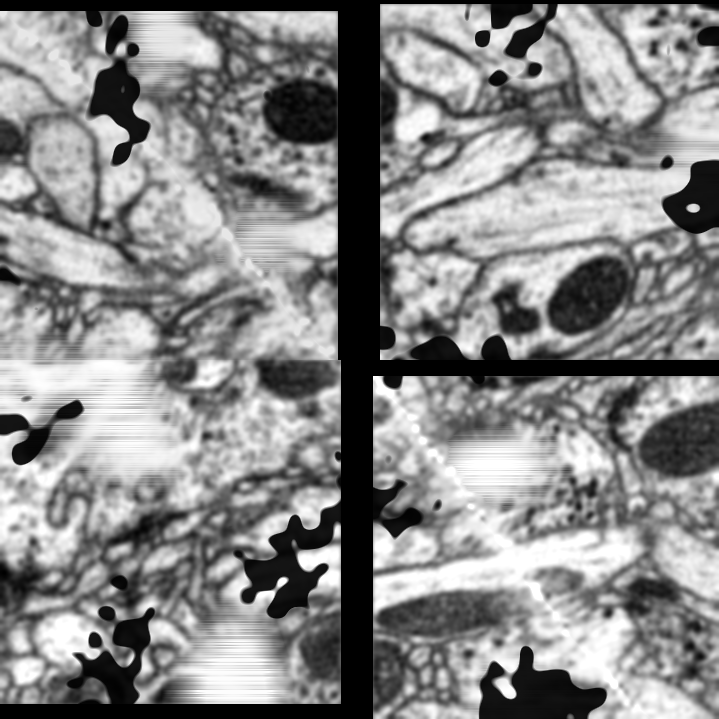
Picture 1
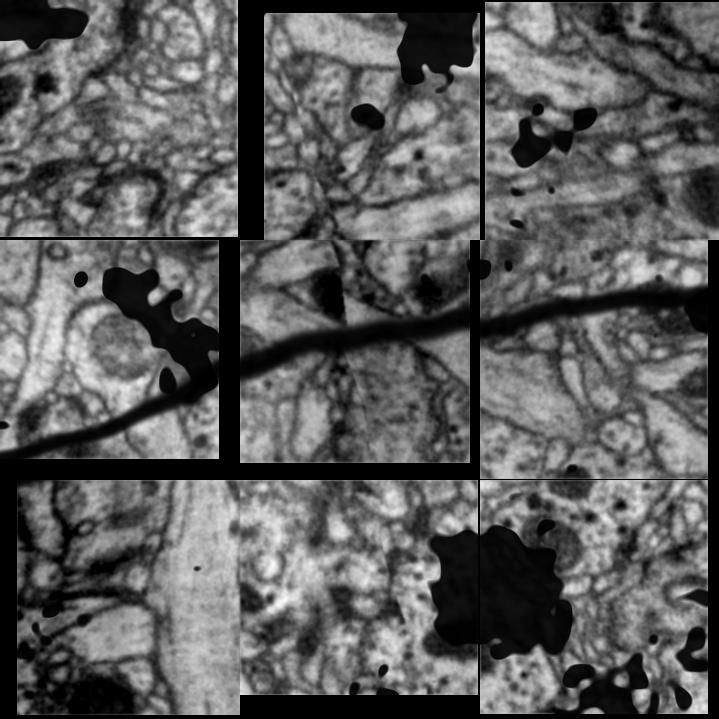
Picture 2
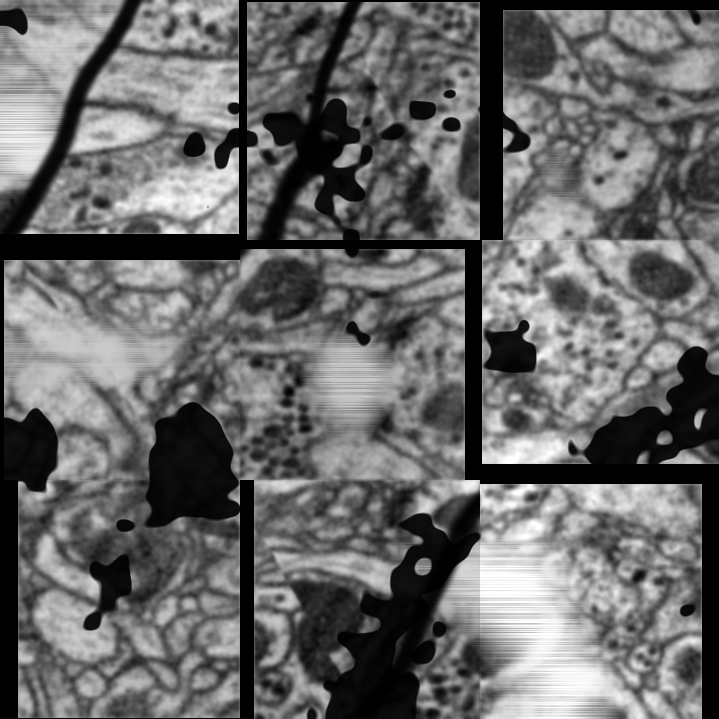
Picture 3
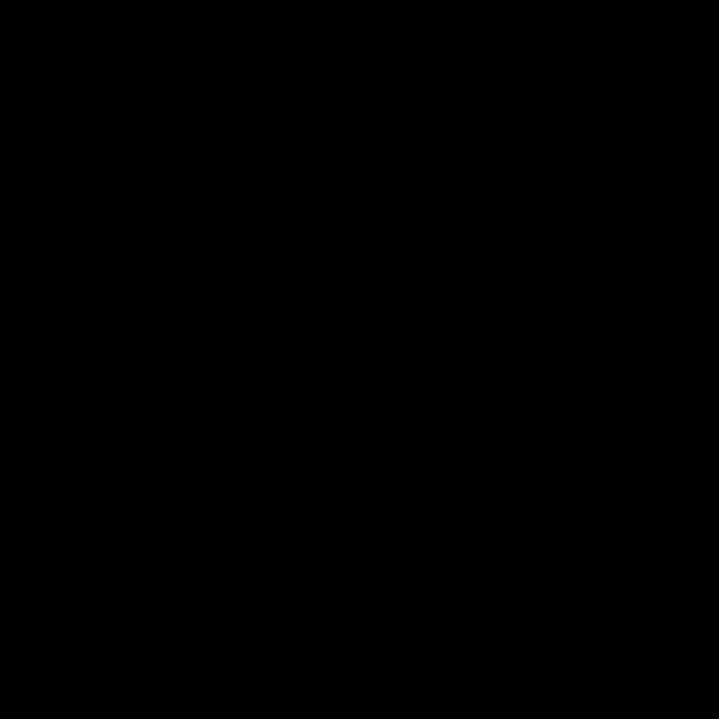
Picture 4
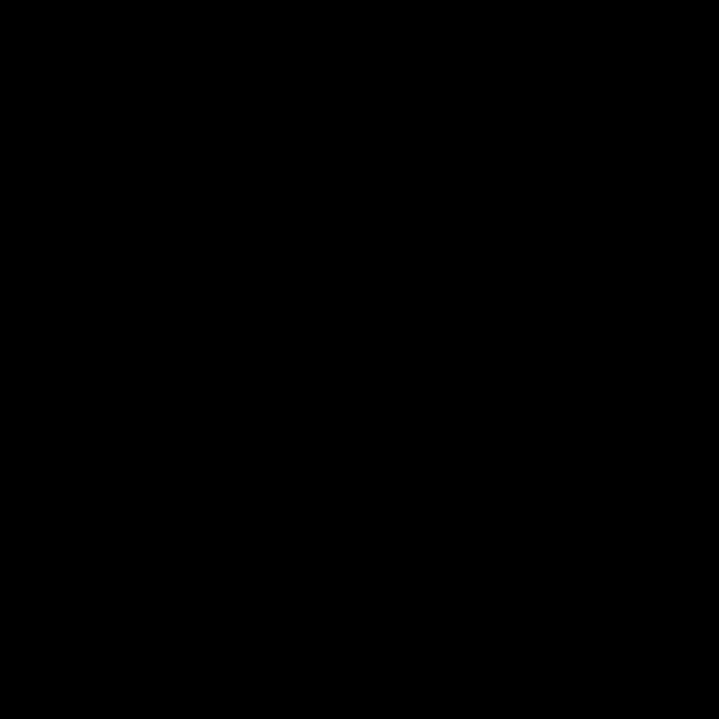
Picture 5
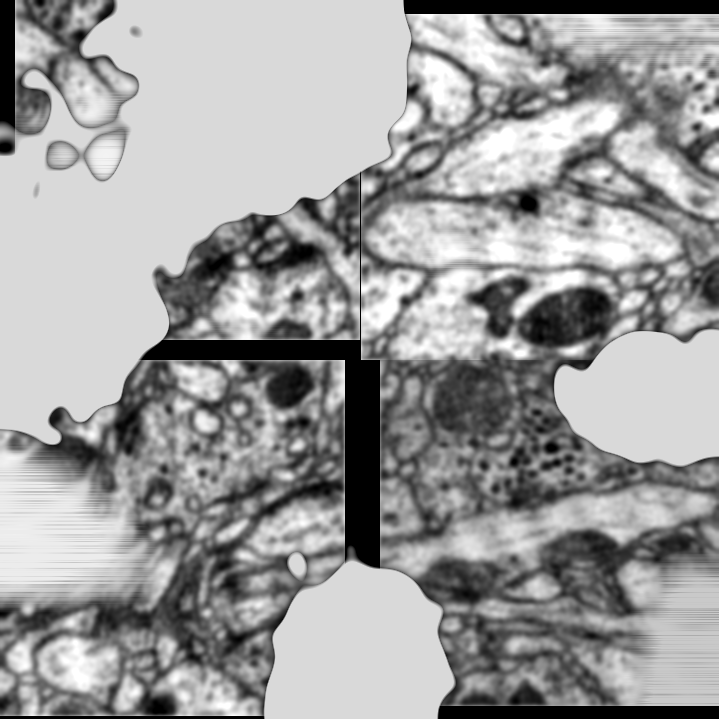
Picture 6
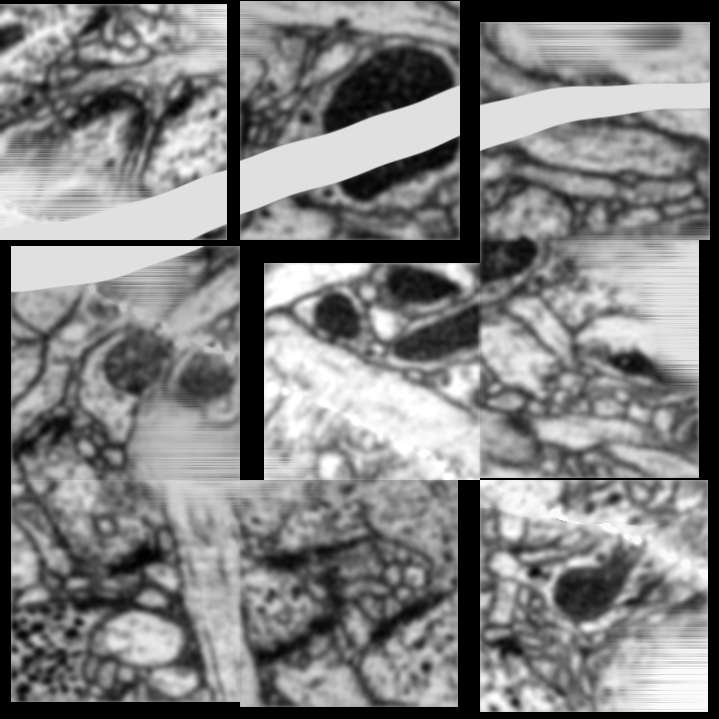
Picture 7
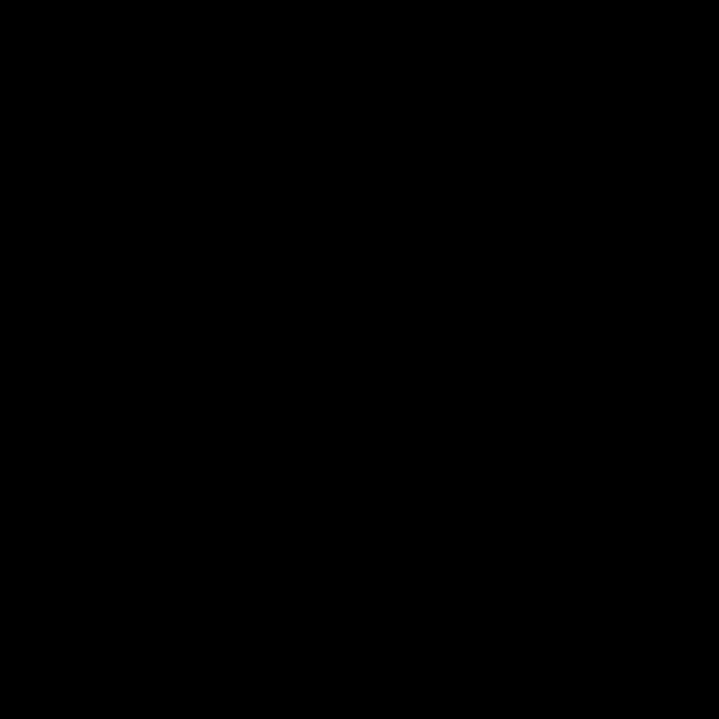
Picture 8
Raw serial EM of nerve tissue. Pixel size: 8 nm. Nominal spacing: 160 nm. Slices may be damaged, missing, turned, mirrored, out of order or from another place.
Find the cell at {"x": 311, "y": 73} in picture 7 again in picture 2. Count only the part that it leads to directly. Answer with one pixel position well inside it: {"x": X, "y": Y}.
{"x": 418, "y": 113}

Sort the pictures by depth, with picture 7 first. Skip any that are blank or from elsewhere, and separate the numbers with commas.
7, 2, 3, 1, 6

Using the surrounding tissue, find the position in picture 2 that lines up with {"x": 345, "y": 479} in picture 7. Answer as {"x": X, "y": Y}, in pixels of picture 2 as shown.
{"x": 323, "y": 382}

